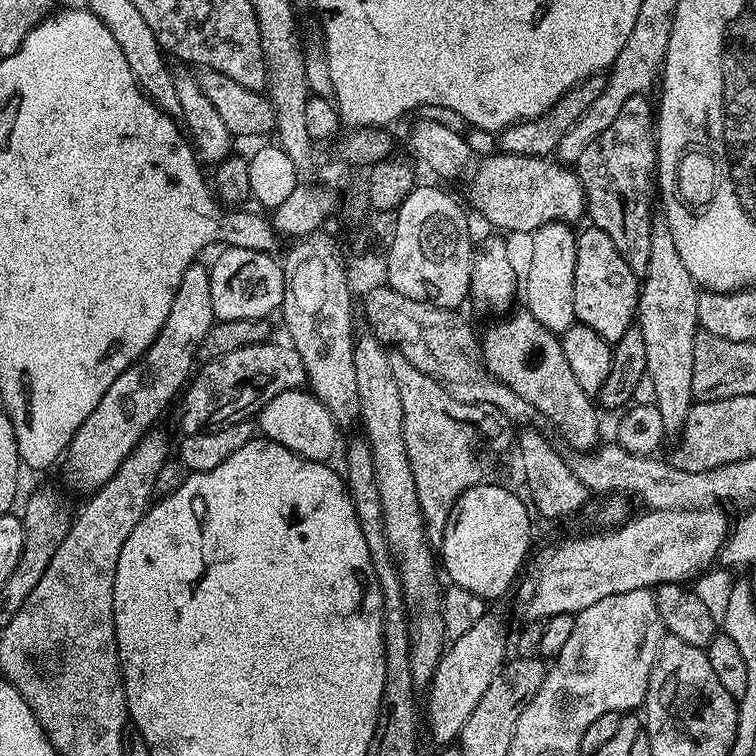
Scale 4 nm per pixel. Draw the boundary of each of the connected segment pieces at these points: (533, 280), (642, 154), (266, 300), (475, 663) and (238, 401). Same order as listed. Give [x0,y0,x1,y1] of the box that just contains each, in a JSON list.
[[522,222,577,334],[574,95,656,278],[208,247,284,320],[426,614,510,746],[180,343,308,433]]

